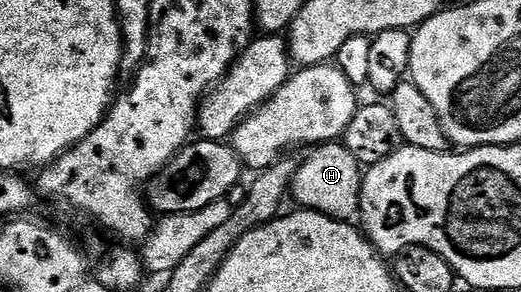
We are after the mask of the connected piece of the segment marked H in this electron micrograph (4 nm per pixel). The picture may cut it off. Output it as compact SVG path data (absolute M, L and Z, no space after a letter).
M343 143L318 145L304 162L298 164L293 173L291 193L302 209L314 209L337 221L352 222L358 216L361 207L361 179L363 166L357 162L355 155L347 151Z

